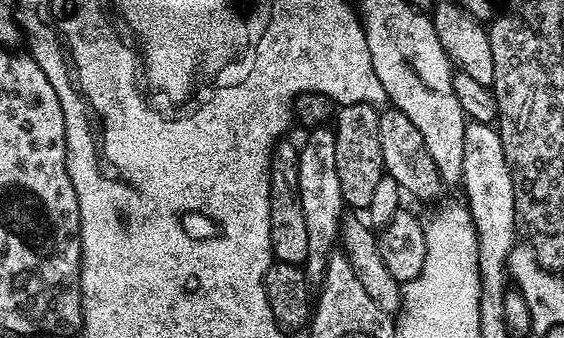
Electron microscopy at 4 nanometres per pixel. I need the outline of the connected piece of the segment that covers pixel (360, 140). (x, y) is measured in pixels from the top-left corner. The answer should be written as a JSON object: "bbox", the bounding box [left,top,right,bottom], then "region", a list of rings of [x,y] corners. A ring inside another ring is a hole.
{"bbox":[334,104,385,210],"region":[[[358,104],[340,106],[334,118],[335,167],[338,168],[342,198],[349,209],[366,210],[372,202],[378,182],[385,173],[382,144],[379,143],[380,115],[375,107]]]}

